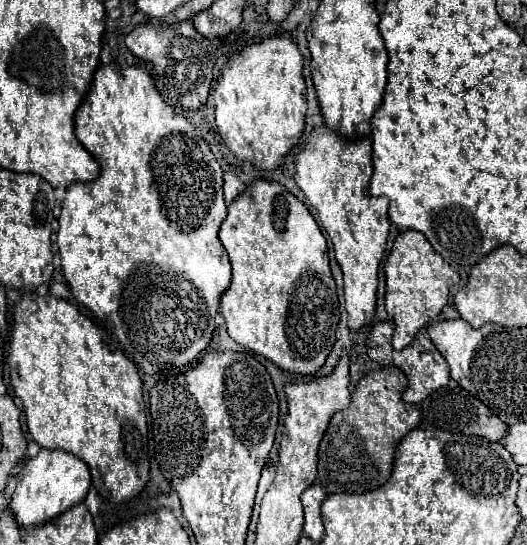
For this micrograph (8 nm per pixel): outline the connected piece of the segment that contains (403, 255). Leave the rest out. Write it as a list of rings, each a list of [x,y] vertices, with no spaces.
[[[402,231],[390,255],[384,263],[386,275],[386,313],[394,321],[396,329],[392,335],[392,347],[402,349],[416,339],[420,327],[426,327],[442,311],[448,301],[448,291],[454,283],[460,281],[458,273],[432,249],[426,237],[420,231]]]

